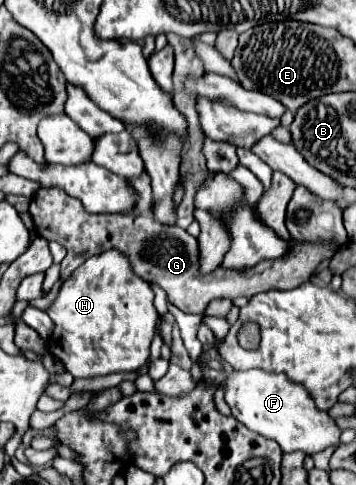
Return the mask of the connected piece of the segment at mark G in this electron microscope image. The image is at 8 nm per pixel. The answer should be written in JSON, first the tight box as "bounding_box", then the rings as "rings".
{"bounding_box":[30,188,338,314],"rings":[[[40,188],[30,204],[30,214],[34,218],[34,230],[38,236],[46,238],[46,240],[54,240],[58,244],[62,244],[68,254],[60,264],[60,278],[62,282],[92,254],[102,254],[106,250],[118,250],[122,252],[128,260],[130,266],[134,270],[134,274],[138,274],[140,278],[144,278],[146,282],[154,282],[158,284],[164,292],[170,304],[174,304],[176,308],[184,310],[184,312],[192,312],[192,314],[204,314],[206,306],[210,300],[214,298],[238,298],[238,296],[246,296],[252,298],[260,292],[268,292],[268,290],[292,290],[296,286],[300,286],[302,282],[306,282],[316,268],[324,262],[330,260],[336,252],[338,252],[338,244],[334,242],[310,242],[310,244],[294,244],[290,246],[290,252],[282,258],[276,260],[268,260],[268,262],[258,262],[256,266],[252,266],[252,270],[224,270],[224,268],[216,268],[212,274],[204,274],[200,272],[200,256],[198,256],[198,242],[196,236],[190,236],[184,228],[180,226],[164,226],[156,220],[152,220],[152,216],[148,214],[88,214],[82,206],[80,200],[64,194],[64,190],[60,188]]]}

